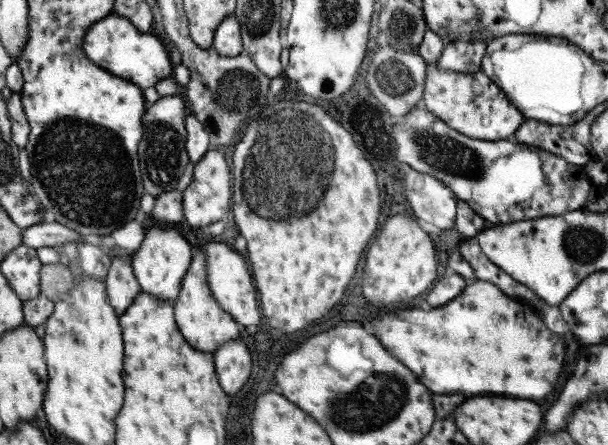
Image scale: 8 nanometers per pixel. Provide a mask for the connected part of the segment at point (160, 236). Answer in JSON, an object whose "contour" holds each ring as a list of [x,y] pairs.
{"contour":[[[150,227],[145,231],[137,250],[128,259],[140,290],[173,304],[191,257],[192,247],[179,231],[175,231],[173,227]]]}

